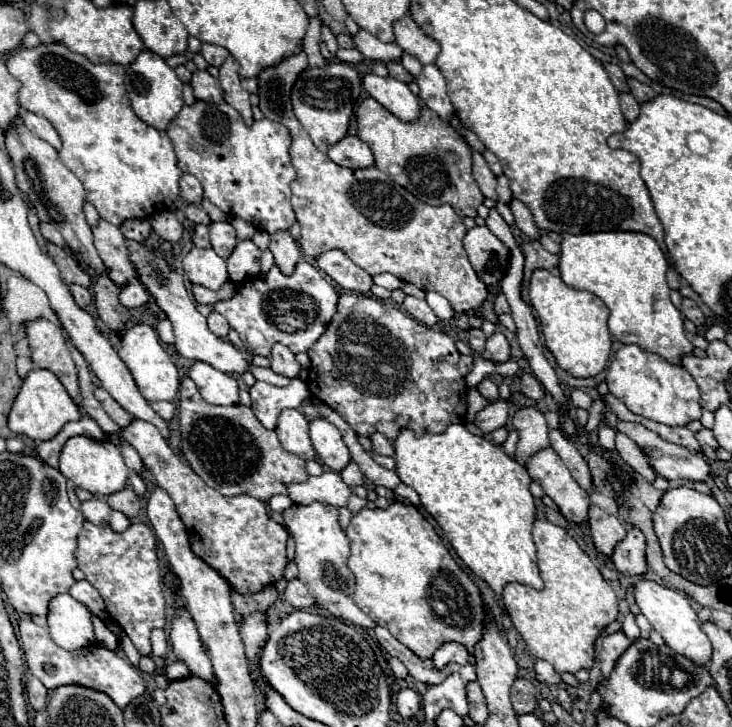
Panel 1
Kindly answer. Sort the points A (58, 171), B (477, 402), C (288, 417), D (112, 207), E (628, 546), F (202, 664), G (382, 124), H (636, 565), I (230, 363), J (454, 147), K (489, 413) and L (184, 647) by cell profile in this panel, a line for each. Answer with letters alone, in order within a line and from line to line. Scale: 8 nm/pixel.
A
B
C
D
E H
F L
G J
I
K

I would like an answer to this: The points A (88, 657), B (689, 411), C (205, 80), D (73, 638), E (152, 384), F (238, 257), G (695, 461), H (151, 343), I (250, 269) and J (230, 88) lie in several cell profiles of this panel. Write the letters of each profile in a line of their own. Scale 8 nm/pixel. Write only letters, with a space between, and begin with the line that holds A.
A
B
C
D
E H
F I
G
J

